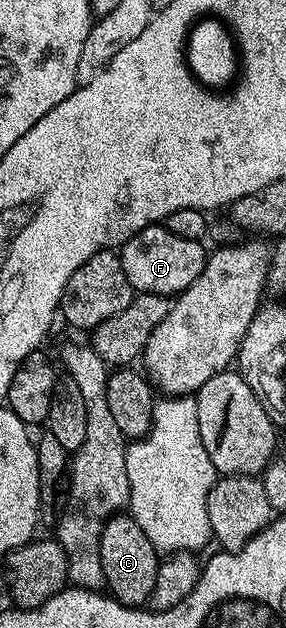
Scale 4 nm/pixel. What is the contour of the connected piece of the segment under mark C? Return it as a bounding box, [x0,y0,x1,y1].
[99,513,159,608]

